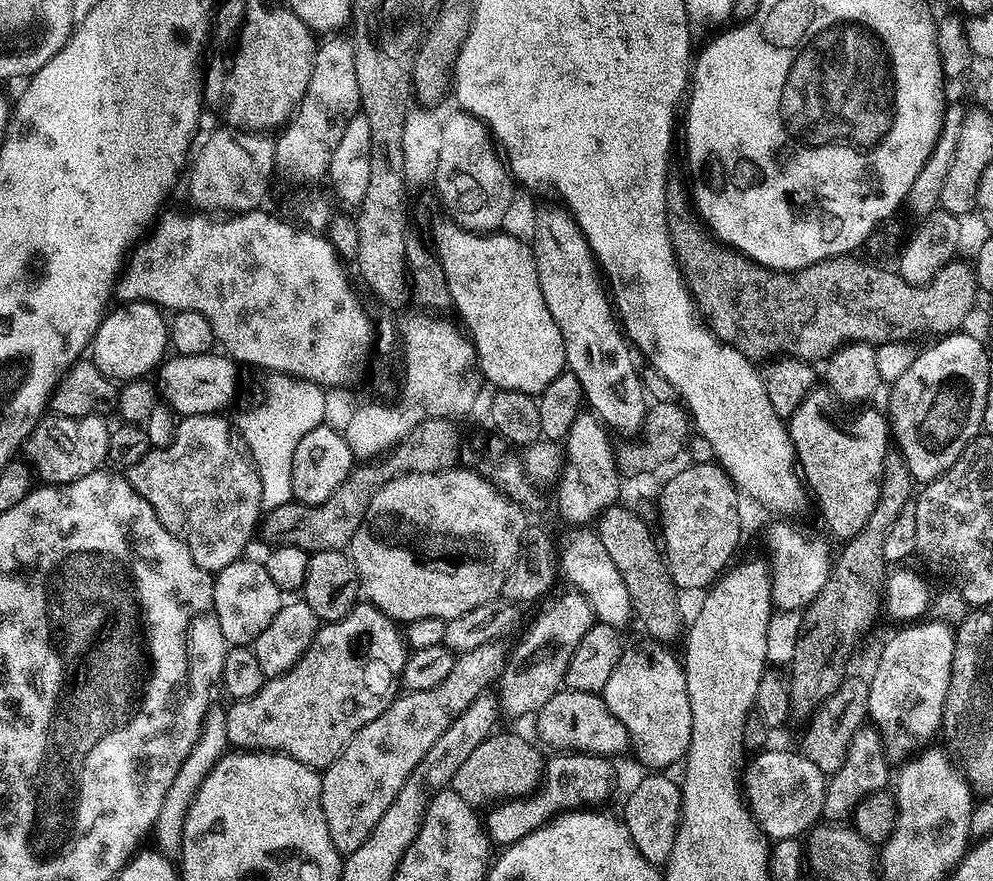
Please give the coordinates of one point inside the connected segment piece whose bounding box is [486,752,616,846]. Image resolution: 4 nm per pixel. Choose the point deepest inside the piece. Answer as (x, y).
(572, 782)

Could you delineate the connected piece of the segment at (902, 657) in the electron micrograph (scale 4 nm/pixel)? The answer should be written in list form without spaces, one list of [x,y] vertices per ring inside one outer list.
[[[933,620],[930,624],[912,622],[896,632],[884,644],[876,660],[876,673],[868,680],[868,720],[884,744],[889,761],[904,762],[929,747],[941,731],[940,723],[946,706],[946,690],[950,690],[950,670],[954,662],[955,631],[947,623]]]

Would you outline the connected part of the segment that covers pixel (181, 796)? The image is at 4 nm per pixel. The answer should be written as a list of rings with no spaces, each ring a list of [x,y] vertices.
[[[213,706],[208,709],[208,714],[204,719],[203,730],[194,750],[182,762],[182,770],[178,770],[177,777],[166,790],[166,798],[162,802],[162,810],[158,813],[158,822],[154,829],[155,847],[163,852],[165,856],[172,858],[179,853],[182,846],[182,836],[186,826],[186,816],[192,809],[192,803],[196,800],[200,787],[219,761],[229,751],[230,745],[226,734],[226,711],[223,707]]]

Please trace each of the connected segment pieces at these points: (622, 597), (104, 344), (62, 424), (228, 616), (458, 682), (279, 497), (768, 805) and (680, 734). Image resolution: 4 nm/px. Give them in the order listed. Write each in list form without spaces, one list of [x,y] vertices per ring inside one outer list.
[[[580,530],[568,544],[564,556],[562,552],[562,572],[568,575],[568,580],[575,591],[580,592],[590,602],[592,615],[601,624],[609,624],[615,628],[627,629],[628,623],[634,620],[630,593],[626,590],[622,574],[614,566],[613,559],[602,546],[598,536],[590,530]]]
[[[126,302],[120,307],[105,315],[90,345],[92,363],[113,382],[138,380],[155,373],[165,359],[164,351],[170,348],[169,321],[161,309],[143,302]]]
[[[55,414],[45,415],[28,435],[22,449],[27,463],[40,476],[45,485],[69,484],[91,472],[101,471],[108,459],[109,421],[102,416],[66,418]]]
[[[248,559],[236,560],[224,567],[213,579],[216,617],[219,618],[225,643],[233,647],[251,645],[270,626],[274,615],[282,606],[281,590],[271,581],[263,563]]]
[[[487,644],[457,655],[450,674],[446,674],[446,678],[442,678],[442,682],[434,686],[434,690],[405,691],[404,696],[398,697],[397,700],[393,699],[384,712],[378,714],[378,718],[374,718],[374,722],[366,722],[366,726],[362,726],[362,730],[358,730],[358,734],[350,738],[350,742],[342,750],[342,754],[338,754],[335,762],[329,768],[323,769],[320,777],[322,814],[326,818],[326,830],[330,830],[330,842],[334,842],[334,846],[341,854],[358,850],[358,846],[362,846],[362,842],[370,838],[378,818],[382,818],[382,814],[390,810],[390,802],[394,802],[398,790],[402,790],[414,766],[418,766],[418,762],[426,758],[426,750],[430,750],[430,746],[438,742],[440,735],[452,725],[454,720],[461,716],[479,696],[485,695],[491,689],[488,687],[491,684],[493,687],[504,675],[506,652],[504,654],[502,649],[495,648],[491,649],[492,656],[488,653],[490,648]]]
[[[279,374],[273,375],[271,379],[264,402],[241,418],[238,432],[239,435],[240,432],[244,435],[243,447],[252,463],[256,465],[257,472],[260,473],[264,504],[275,506],[292,500],[294,450],[298,442],[306,438],[306,434],[310,434],[310,430],[325,423],[324,407],[327,406],[328,400],[324,397],[327,396],[325,389],[319,384]]]
[[[768,751],[753,755],[756,757],[751,757],[743,769],[742,791],[748,808],[769,841],[803,837],[823,817],[826,774],[799,751]]]
[[[645,642],[646,644],[636,644],[633,646],[625,647],[623,654],[618,658],[618,666],[614,666],[614,674],[610,674],[610,682],[606,682],[603,690],[603,698],[606,706],[610,710],[610,714],[614,714],[614,718],[618,718],[618,722],[622,722],[622,726],[626,726],[628,731],[628,743],[631,751],[636,751],[636,756],[645,764],[645,769],[648,770],[668,770],[671,764],[679,765],[681,761],[687,757],[688,747],[690,746],[690,738],[692,737],[692,715],[690,714],[690,694],[686,686],[686,674],[684,673],[683,663],[671,651],[671,647],[655,642]]]

